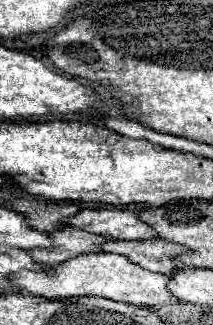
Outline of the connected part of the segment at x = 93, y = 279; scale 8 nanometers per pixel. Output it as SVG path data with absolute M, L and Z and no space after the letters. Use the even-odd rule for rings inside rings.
M100 253L100 255L84 255L80 259L70 259L64 263L64 267L52 267L56 275L48 279L48 275L40 275L40 271L20 271L16 275L16 283L24 287L24 291L40 297L76 297L76 295L100 295L112 301L124 301L132 305L176 305L180 303L170 291L170 275L164 273L150 273L128 259L124 255L112 255L112 253Z

